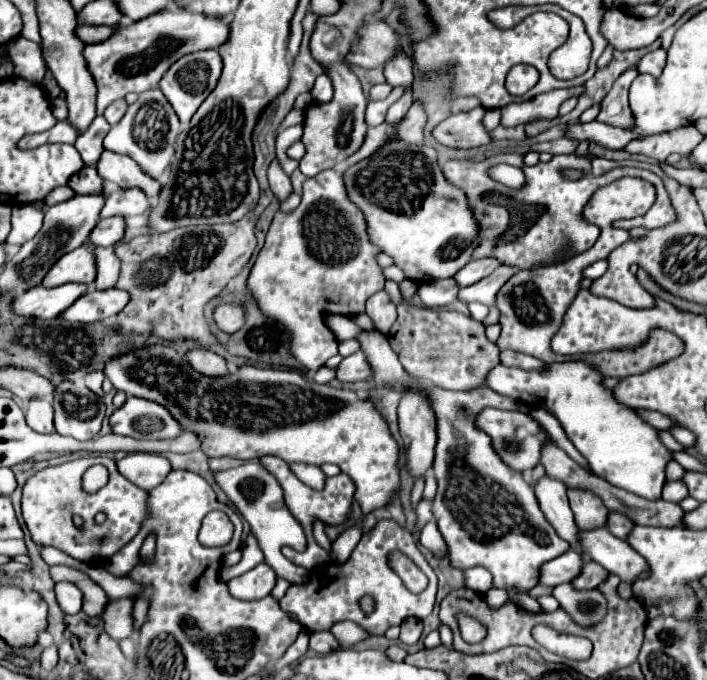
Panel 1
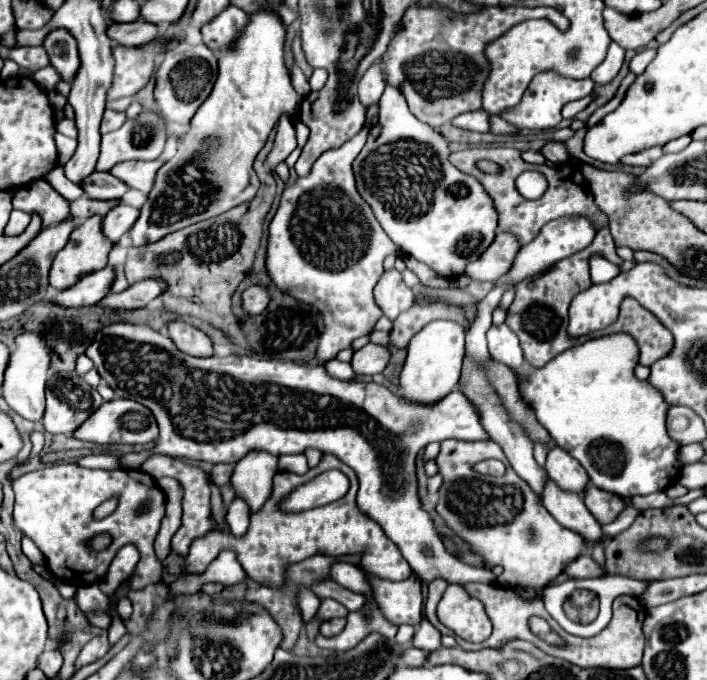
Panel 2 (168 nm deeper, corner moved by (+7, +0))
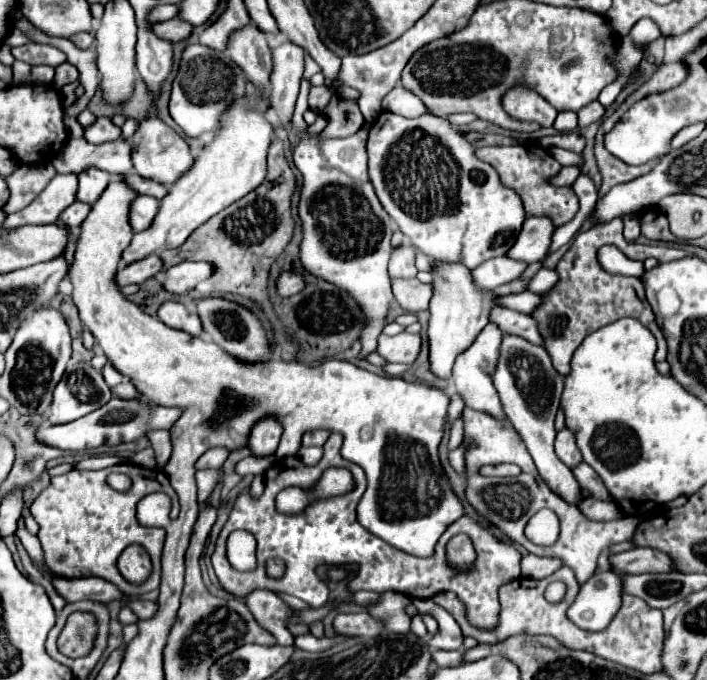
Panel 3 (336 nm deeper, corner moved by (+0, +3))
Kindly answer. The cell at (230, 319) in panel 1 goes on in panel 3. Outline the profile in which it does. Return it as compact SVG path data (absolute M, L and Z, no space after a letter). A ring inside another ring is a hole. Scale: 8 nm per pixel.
M283 271L281 277L277 279L277 293L281 297L291 297L303 289L305 289L305 279L303 273L299 271Z

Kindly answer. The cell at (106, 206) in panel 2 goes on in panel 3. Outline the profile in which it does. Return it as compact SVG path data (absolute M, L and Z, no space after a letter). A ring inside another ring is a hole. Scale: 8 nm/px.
M75 201L73 205L69 205L69 207L59 215L57 221L59 221L61 225L69 227L73 233L79 233L81 223L83 223L83 219L87 217L89 209L91 209L91 205L81 205L79 201Z

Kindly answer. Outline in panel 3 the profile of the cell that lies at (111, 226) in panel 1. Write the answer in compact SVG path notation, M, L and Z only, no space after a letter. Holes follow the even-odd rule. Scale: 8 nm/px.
M147 195L137 197L137 201L133 201L133 217L131 217L133 229L135 231L147 229L153 223L157 211L159 211L159 201L155 197L147 197Z

